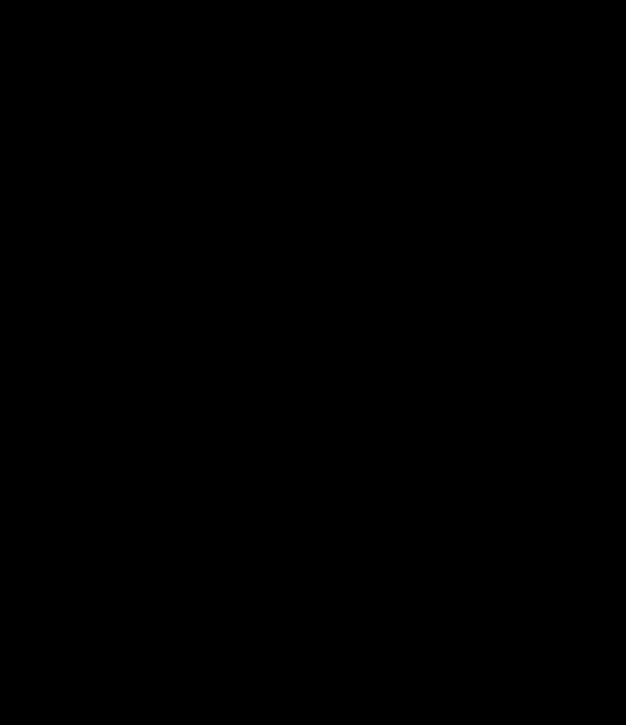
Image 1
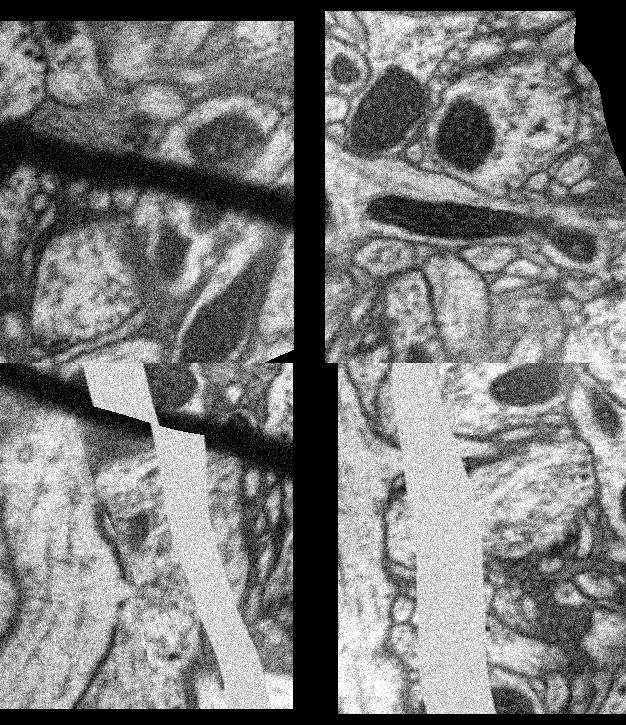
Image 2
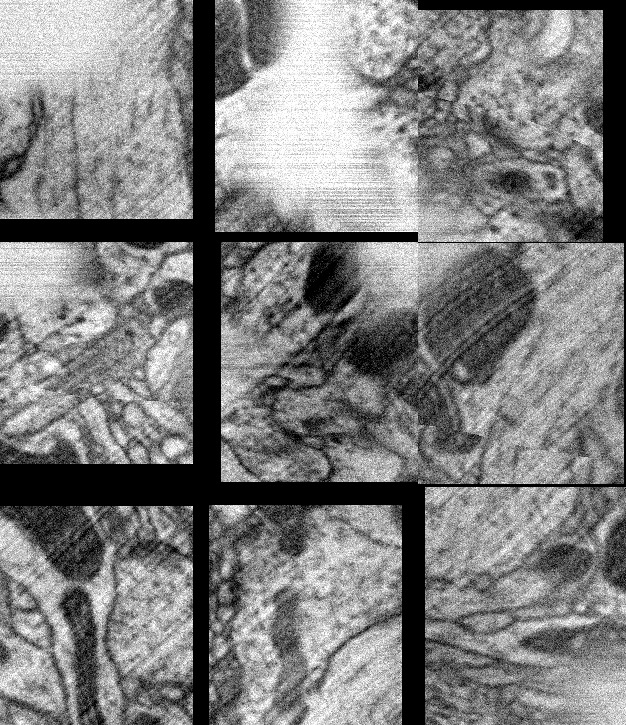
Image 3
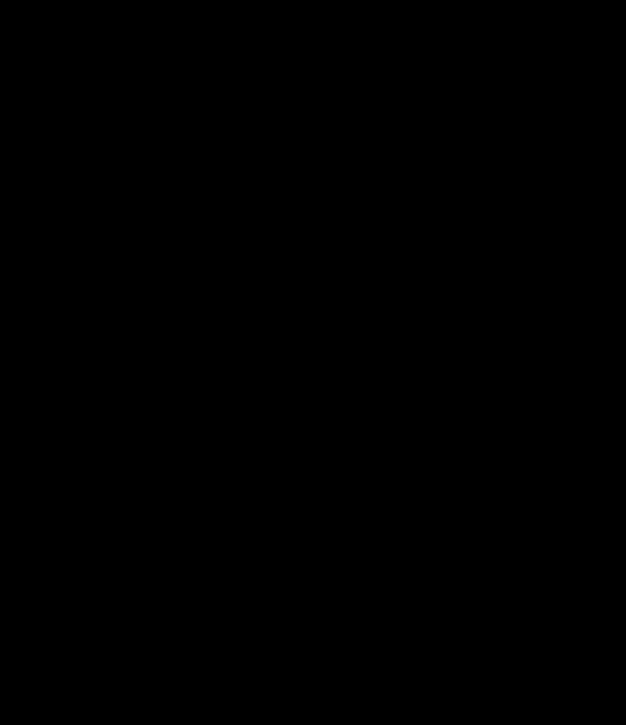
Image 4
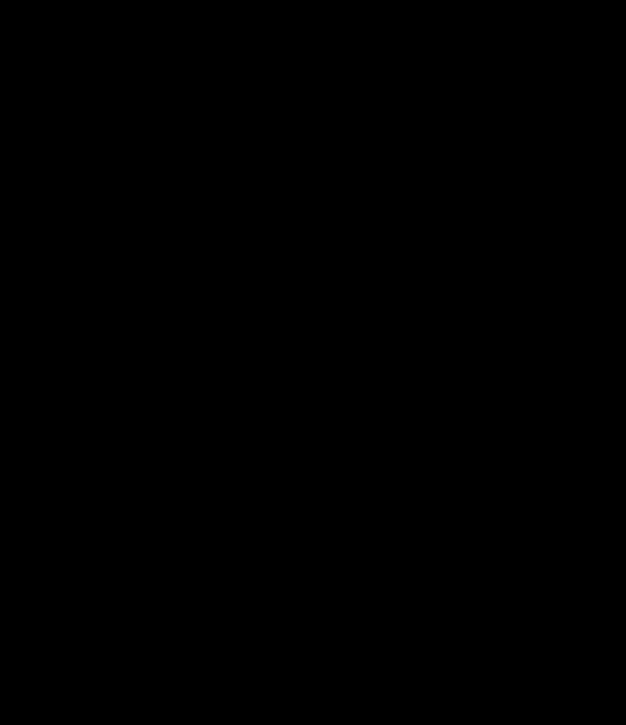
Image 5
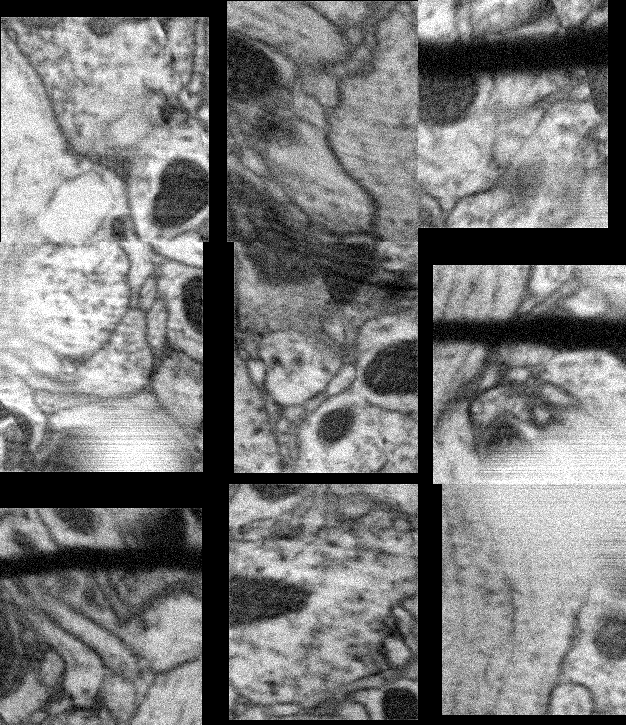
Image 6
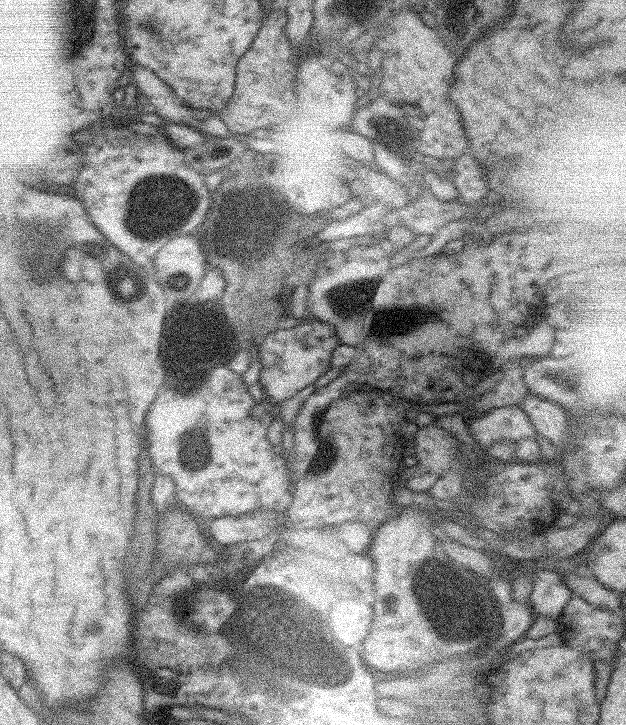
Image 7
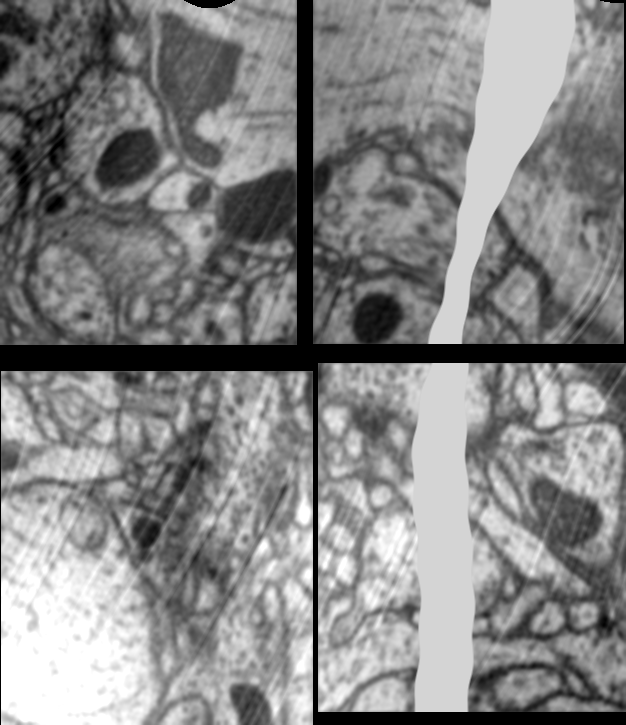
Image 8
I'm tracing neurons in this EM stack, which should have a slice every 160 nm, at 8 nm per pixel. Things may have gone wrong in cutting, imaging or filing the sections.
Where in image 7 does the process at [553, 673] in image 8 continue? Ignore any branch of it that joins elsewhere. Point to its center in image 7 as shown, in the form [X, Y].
[622, 551]

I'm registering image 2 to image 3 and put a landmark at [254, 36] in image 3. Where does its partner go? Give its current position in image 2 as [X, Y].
[171, 249]

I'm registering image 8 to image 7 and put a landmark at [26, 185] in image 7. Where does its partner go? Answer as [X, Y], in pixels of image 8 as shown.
[139, 50]

